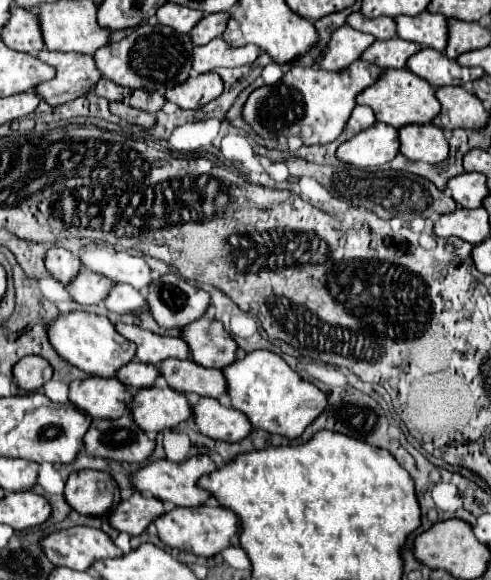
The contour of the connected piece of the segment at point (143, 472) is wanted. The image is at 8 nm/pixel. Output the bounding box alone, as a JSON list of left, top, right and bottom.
[132,455,218,507]

